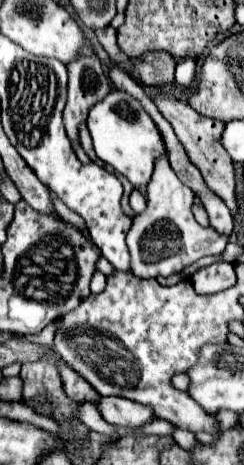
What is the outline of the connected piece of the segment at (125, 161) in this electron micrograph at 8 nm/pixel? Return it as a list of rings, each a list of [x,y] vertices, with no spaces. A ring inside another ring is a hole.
[[[116,88],[90,108],[90,134],[94,140],[96,156],[102,162],[110,164],[118,174],[126,176],[134,184],[134,188],[144,188],[150,182],[154,158],[166,154],[164,140],[160,138],[156,124],[152,122],[152,118],[148,118],[140,102]]]

